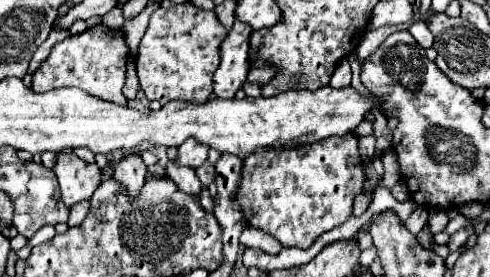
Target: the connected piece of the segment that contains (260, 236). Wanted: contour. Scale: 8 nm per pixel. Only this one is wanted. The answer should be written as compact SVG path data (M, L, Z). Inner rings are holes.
M247 225L245 231L241 233L239 241L241 241L241 245L245 245L245 247L263 249L263 251L267 251L267 253L279 253L279 251L281 251L281 243L279 243L273 235L265 233L265 231L261 231L261 229L249 227L249 225Z

